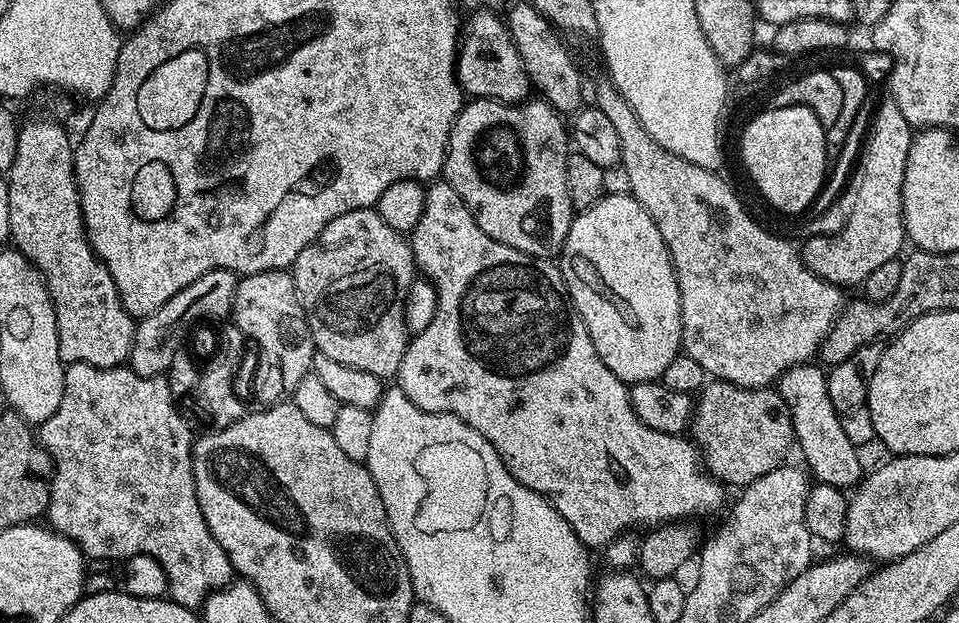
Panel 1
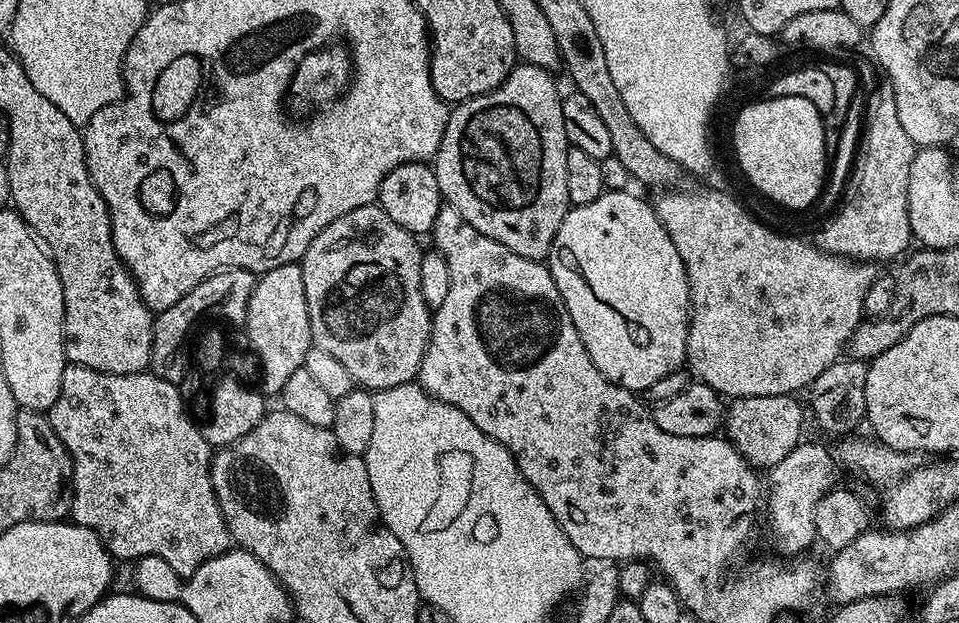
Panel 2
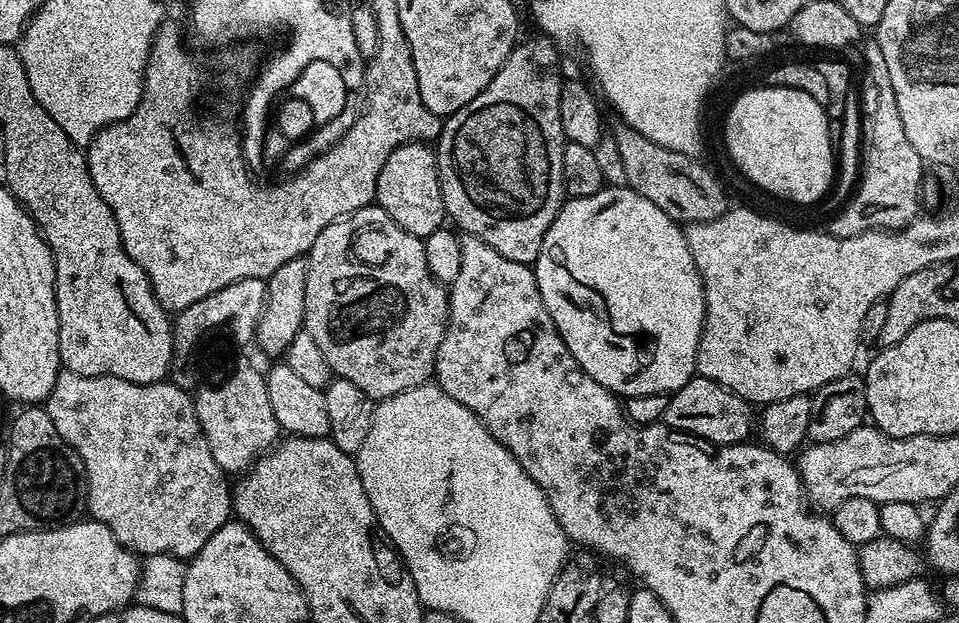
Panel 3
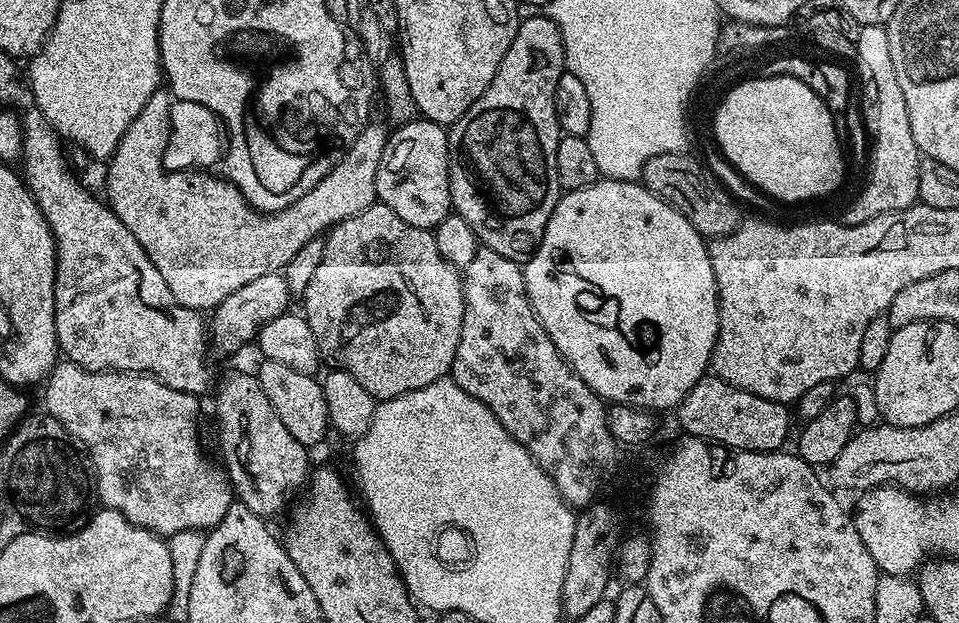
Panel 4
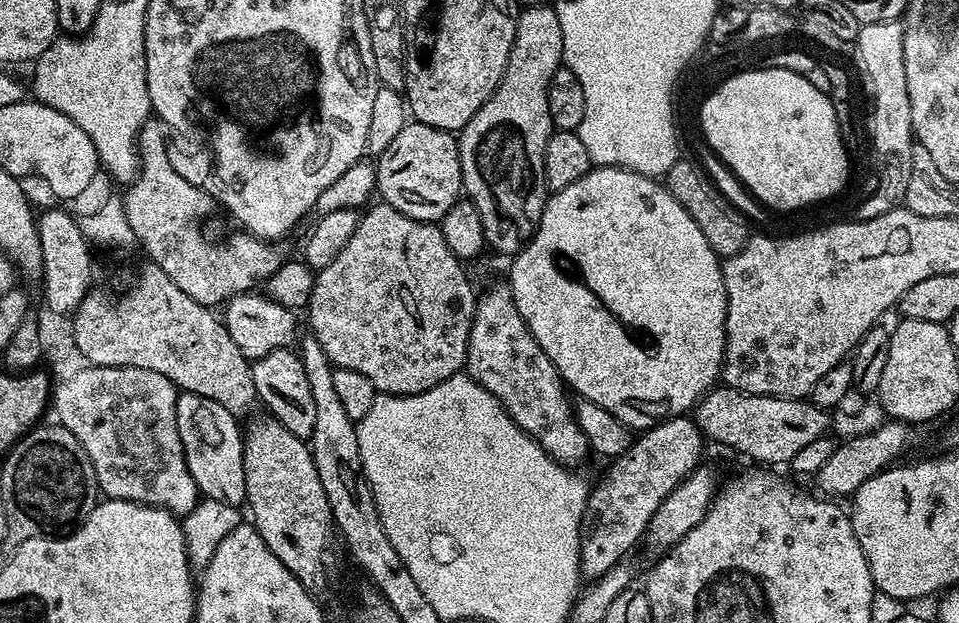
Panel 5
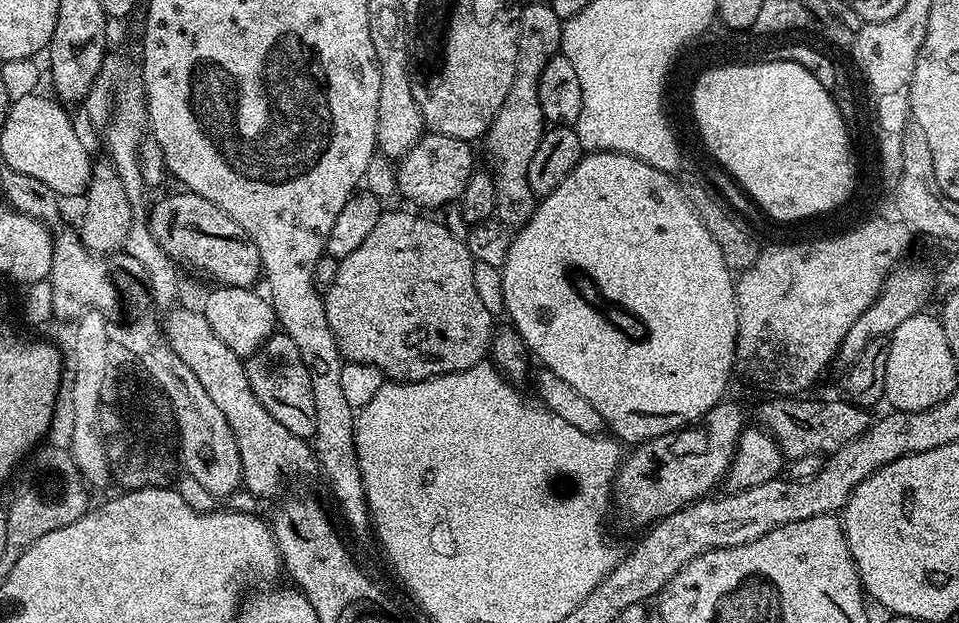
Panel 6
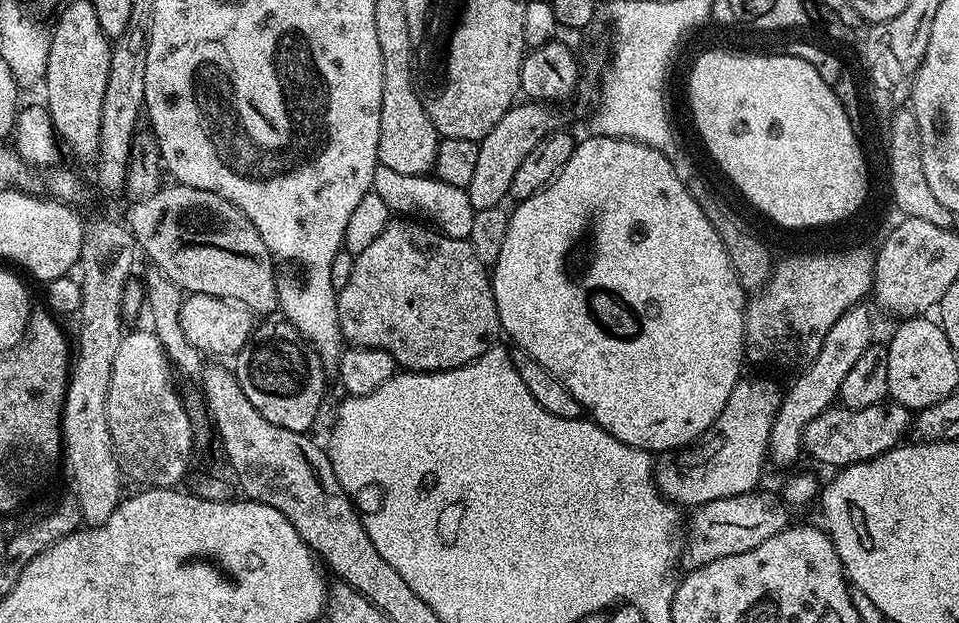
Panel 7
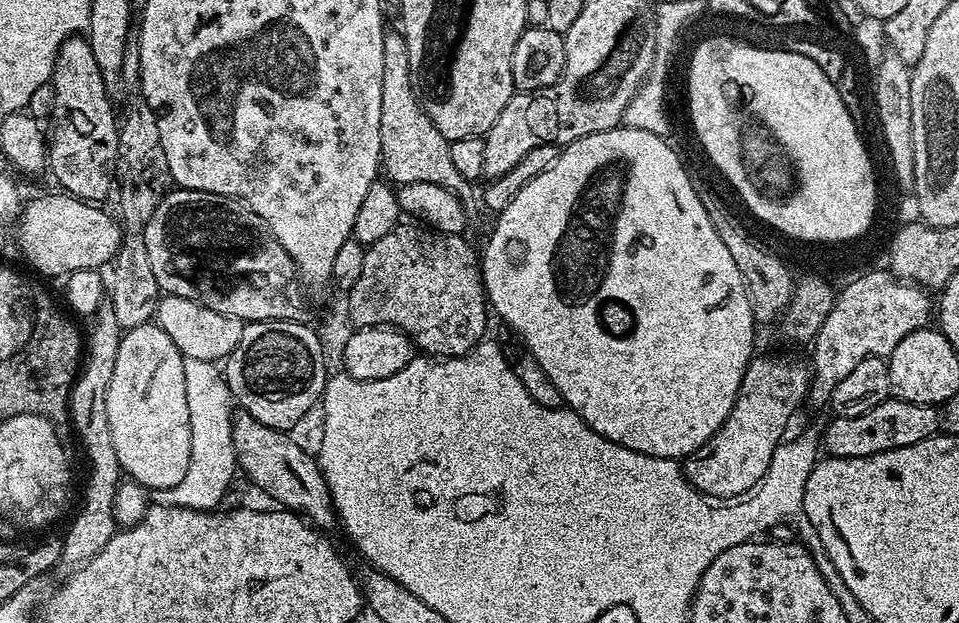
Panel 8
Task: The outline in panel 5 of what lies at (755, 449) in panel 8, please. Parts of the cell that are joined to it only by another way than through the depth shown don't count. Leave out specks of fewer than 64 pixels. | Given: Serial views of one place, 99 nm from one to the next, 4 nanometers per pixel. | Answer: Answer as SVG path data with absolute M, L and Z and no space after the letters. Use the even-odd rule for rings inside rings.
M687 415L675 416L673 420L664 420L654 427L641 431L626 450L626 454L615 457L608 468L608 473L589 491L588 505L580 523L580 571L589 581L597 580L606 570L621 563L624 555L645 539L648 524L655 511L666 501L666 496L675 487L695 471L701 463L700 455L704 452L705 437L702 435L695 419Z

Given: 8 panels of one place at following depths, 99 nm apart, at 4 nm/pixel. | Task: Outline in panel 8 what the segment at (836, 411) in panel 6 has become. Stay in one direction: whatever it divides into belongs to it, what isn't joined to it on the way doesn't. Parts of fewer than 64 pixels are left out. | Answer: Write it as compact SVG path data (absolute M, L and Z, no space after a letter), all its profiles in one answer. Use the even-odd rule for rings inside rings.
M889 398L878 402L874 410L857 416L836 416L822 432L822 448L828 456L862 458L886 450L898 450L902 446L914 446L914 442L937 435L942 428L942 416L933 405L915 404Z

